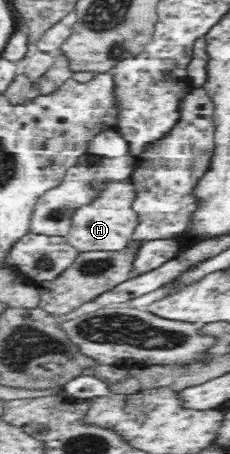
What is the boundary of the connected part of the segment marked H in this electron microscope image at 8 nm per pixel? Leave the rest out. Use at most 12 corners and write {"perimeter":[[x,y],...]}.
{"perimeter":[[131,179],[98,184],[66,236],[79,253],[123,252],[139,218]]}

